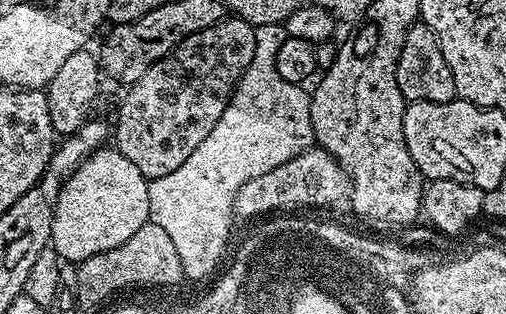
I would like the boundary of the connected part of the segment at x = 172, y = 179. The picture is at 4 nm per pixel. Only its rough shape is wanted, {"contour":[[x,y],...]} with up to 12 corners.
{"contour":[[284,23],[149,218],[186,280],[222,266],[247,181],[314,146],[310,92],[283,81]]}

